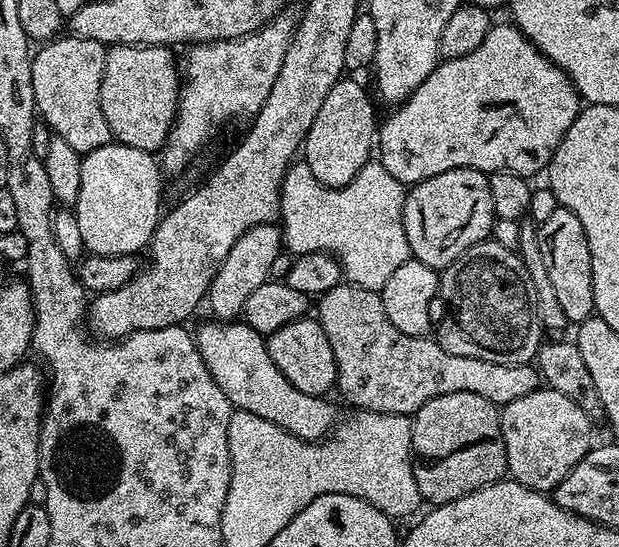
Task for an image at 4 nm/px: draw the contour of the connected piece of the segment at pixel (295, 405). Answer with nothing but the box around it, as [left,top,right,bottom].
[194,319,337,441]

